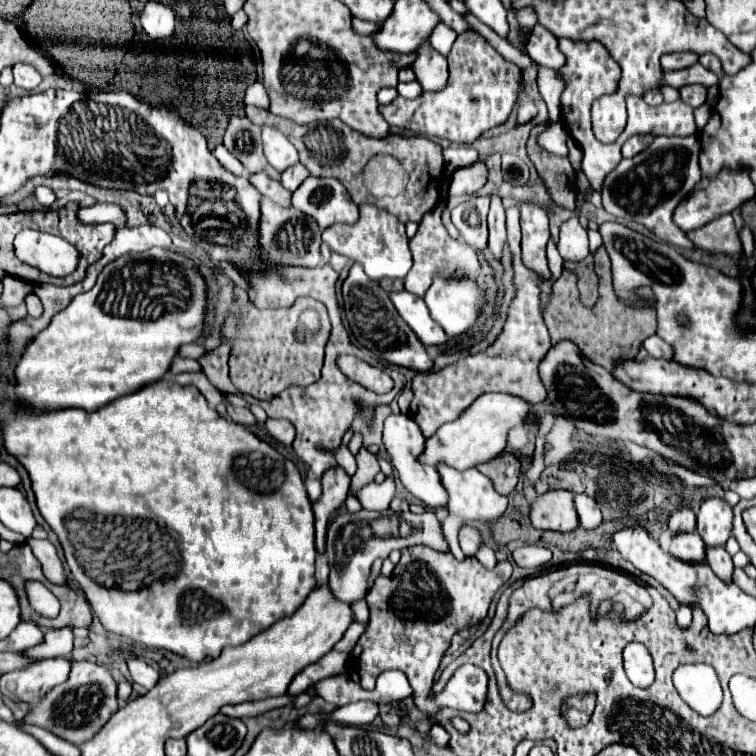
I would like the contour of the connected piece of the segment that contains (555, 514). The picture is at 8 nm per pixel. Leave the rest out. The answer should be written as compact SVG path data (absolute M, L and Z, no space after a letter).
M550 490L532 504L530 510L532 526L538 530L572 532L580 520L574 506L574 494L570 490Z

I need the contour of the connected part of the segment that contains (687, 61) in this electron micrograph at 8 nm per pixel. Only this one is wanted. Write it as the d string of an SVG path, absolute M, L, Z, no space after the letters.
M678 52L678 54L666 54L660 62L666 72L672 72L672 70L682 70L696 64L698 56L694 52Z

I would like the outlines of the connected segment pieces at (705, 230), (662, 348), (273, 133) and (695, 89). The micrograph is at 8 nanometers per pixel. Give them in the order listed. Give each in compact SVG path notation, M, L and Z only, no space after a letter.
M724 214L718 220L704 224L702 228L690 230L686 232L686 236L692 240L696 248L702 248L708 252L728 252L728 254L742 252L742 244L730 214Z
M656 334L650 336L650 338L646 338L642 346L644 346L646 352L648 352L650 356L654 356L654 358L672 358L672 348L670 348L670 344L666 344L666 342L664 342L662 338L658 338Z
M264 126L262 128L262 142L264 142L264 156L266 160L280 172L284 172L288 166L298 162L298 152L290 144L290 140L278 132L276 128Z
M688 86L684 90L680 90L680 100L684 100L686 104L690 104L692 108L698 108L704 104L706 100L706 88L704 86Z

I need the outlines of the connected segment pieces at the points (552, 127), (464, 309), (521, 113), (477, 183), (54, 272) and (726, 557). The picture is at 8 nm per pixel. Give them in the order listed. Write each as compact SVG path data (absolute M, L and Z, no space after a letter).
M548 122L546 130L538 136L538 144L558 156L568 156L566 140L568 140L568 134L566 134L562 122Z
M436 274L432 286L424 296L424 302L428 304L432 318L444 328L444 332L450 338L458 338L460 334L468 332L482 314L486 306L486 290L480 288L474 278L448 278L444 274Z
M520 88L518 102L520 102L520 110L518 110L518 124L524 124L524 122L528 122L530 118L534 118L534 116L536 116L536 106L534 106L534 104L532 104L532 100L524 94L524 88Z
M474 164L470 172L454 172L450 182L450 196L460 194L476 194L488 182L488 168L486 164Z
M22 230L14 240L16 256L50 276L68 276L76 270L78 250L60 236Z
M724 546L706 548L706 558L708 558L708 566L714 570L714 574L716 574L722 582L734 582L734 580L732 580L734 564L732 564L730 554L724 550Z

